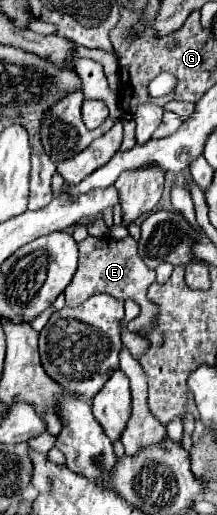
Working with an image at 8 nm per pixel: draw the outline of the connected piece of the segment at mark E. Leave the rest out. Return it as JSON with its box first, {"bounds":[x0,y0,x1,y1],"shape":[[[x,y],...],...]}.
{"bounds":[66,236,158,332],"shape":[[[86,236],[82,242],[78,242],[80,248],[80,262],[78,272],[74,276],[74,282],[66,288],[66,306],[80,306],[82,300],[88,300],[94,294],[110,294],[120,300],[134,300],[140,306],[140,314],[129,324],[127,329],[131,332],[138,330],[154,329],[158,307],[150,304],[147,298],[148,288],[152,282],[156,282],[156,272],[144,266],[136,252],[136,240],[124,238],[124,240],[112,240],[112,238],[94,238]]]}

